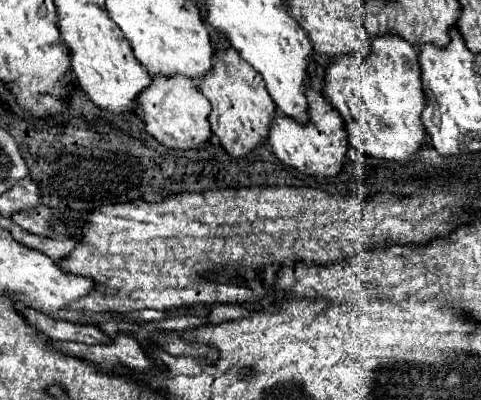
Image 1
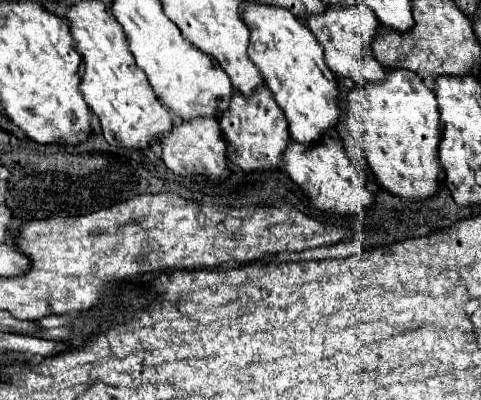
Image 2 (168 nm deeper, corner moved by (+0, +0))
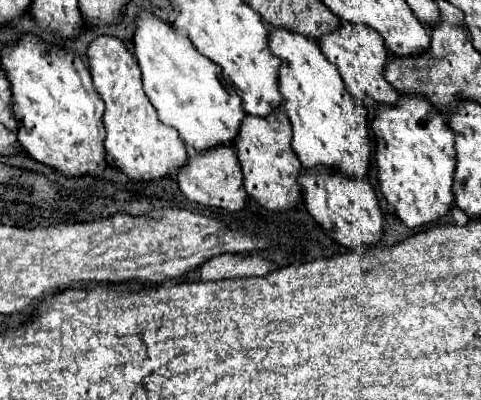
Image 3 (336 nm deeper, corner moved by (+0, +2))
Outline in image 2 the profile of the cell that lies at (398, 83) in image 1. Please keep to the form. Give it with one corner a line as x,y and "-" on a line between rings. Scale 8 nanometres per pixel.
386,70
386,80
382,84
368,84
366,88
352,88
348,94
348,122
354,130
358,126
362,132
362,148
366,152
368,164
376,180
388,192
396,194
402,202
424,202
432,198
440,188
440,114
436,104
436,94
426,88
426,84
408,70

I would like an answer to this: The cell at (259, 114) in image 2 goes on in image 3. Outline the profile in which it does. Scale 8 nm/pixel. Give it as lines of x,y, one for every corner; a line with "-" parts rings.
276,108
268,118
244,116
244,120
240,122
238,138
234,140
238,162
244,174
246,192
268,210
288,210
296,206
300,196
296,176
302,172
302,164
298,162
294,150
290,148
290,138
292,138
290,120
282,108

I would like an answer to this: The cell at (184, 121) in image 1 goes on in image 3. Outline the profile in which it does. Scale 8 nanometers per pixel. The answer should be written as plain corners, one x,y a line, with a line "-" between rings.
222,144
208,150
196,150
188,162
178,172
178,186
188,200
200,202
210,208
224,208
228,212
238,212
246,204
246,190
242,182
242,170
232,146

